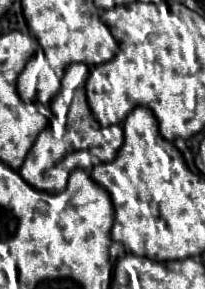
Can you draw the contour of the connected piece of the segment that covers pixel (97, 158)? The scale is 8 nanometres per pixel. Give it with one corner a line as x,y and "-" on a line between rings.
73,63
71,67
67,67
67,71
61,79
61,91
51,101
52,115
47,129
43,129
39,133
35,145
31,147
31,151
25,157
25,163
19,169
19,175
23,175
23,179
39,191
51,191
51,193
63,191
65,185
67,185
69,175
74,169
90,169
99,163
111,162
123,145
124,132
120,125
95,129
99,137
93,135
91,139
83,139
75,129
71,129
67,125
67,115
69,115
69,107
75,99
75,91
79,91
79,87
85,89
88,75
89,68
83,63

